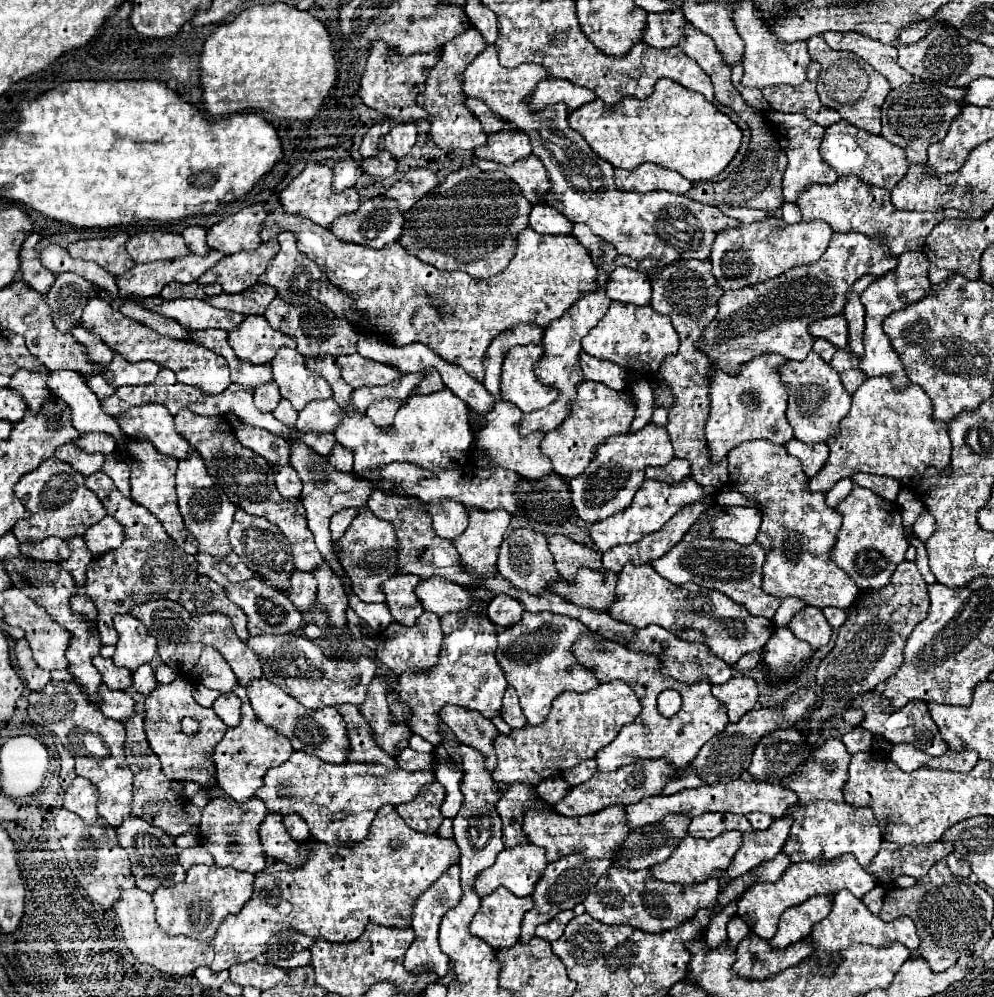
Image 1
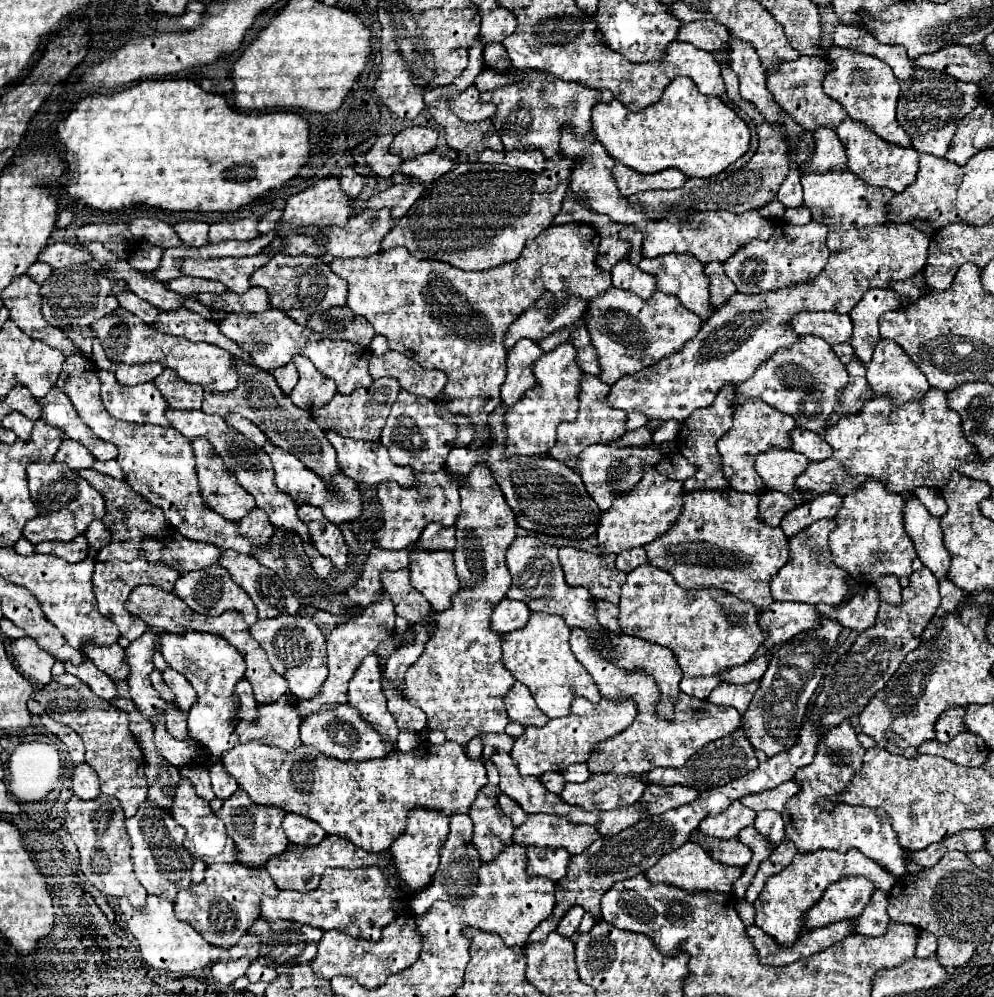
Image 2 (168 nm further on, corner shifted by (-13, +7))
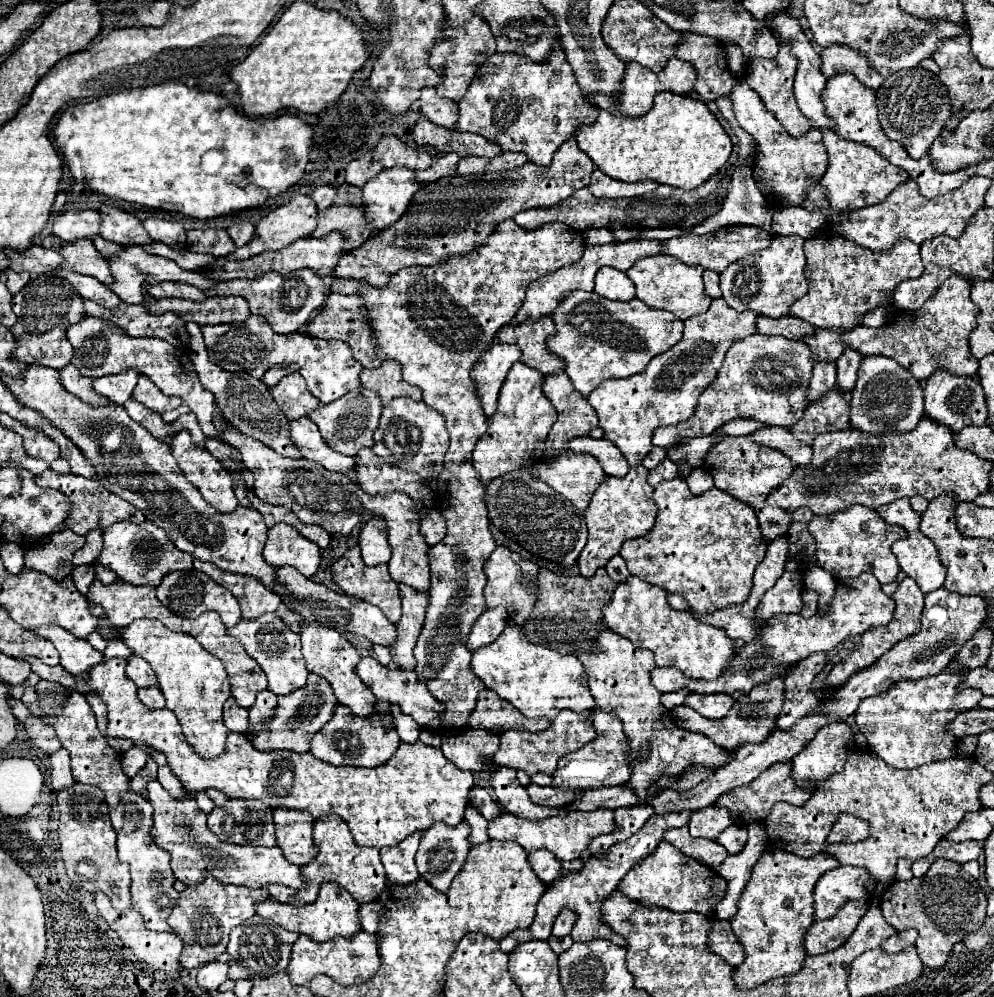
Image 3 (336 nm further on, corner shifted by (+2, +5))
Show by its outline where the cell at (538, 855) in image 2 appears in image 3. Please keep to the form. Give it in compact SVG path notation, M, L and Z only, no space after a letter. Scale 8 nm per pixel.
M548 850L530 852L528 862L530 862L530 868L536 872L536 876L544 884L554 882L558 878L558 874L560 874L560 868L562 868L562 862L556 860L556 856L552 856L552 852L548 852Z

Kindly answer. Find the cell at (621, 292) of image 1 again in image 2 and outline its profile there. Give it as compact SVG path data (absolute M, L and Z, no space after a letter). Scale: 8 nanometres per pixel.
M617 262L611 270L611 276L613 276L613 286L615 288L621 288L621 290L629 290L629 292L635 292L639 298L647 300L651 298L651 294L655 292L657 284L655 284L655 278L651 278L651 274L639 270L637 266L629 264L629 262Z

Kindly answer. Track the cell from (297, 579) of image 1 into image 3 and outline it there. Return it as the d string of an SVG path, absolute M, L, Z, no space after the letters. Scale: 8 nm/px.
M276 524L268 530L264 560L274 566L294 566L302 576L312 576L320 564L320 548L288 524Z

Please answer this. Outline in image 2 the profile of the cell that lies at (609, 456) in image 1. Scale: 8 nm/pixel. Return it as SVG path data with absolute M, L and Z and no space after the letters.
M591 444L591 446L587 446L587 450L583 450L579 454L581 464L577 466L577 472L581 474L581 480L583 480L589 496L597 502L601 512L605 512L617 498L617 492L633 490L633 486L643 476L643 466L655 466L665 456L667 454L661 450L661 444L625 446L625 448L613 448L611 444Z

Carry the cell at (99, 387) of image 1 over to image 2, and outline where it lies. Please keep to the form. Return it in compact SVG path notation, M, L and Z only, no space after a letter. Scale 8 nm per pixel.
M97 370L97 376L101 380L101 400L113 418L133 424L157 424L171 428L165 418L169 408L167 400L153 382L123 386L117 382L113 370Z

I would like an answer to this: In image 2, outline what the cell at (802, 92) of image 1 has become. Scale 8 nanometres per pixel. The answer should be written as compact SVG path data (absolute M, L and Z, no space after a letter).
M799 56L795 62L785 62L777 72L767 76L767 90L773 94L775 102L785 108L795 122L799 122L805 130L815 130L815 126L839 126L847 112L839 102L829 98L823 92L823 78L827 74L827 60L821 56Z

